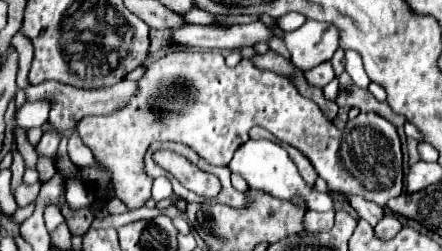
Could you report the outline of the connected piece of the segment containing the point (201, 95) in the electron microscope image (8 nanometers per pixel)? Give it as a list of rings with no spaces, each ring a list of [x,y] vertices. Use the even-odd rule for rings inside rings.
[[[186,48],[166,54],[162,60],[148,64],[148,72],[138,80],[140,92],[128,102],[128,106],[112,116],[86,116],[82,118],[72,132],[54,128],[50,122],[42,124],[44,132],[60,132],[60,136],[70,138],[74,132],[82,138],[82,142],[94,152],[96,160],[106,166],[112,174],[112,184],[116,188],[116,196],[126,202],[130,210],[144,206],[144,202],[151,197],[152,178],[144,170],[144,154],[152,142],[182,142],[190,146],[200,158],[204,158],[212,166],[228,166],[236,148],[240,148],[248,140],[250,126],[262,126],[270,130],[280,142],[286,142],[298,150],[302,150],[318,174],[328,182],[328,188],[342,194],[362,196],[372,200],[380,206],[386,206],[390,198],[402,194],[402,152],[400,152],[400,138],[386,118],[380,118],[374,112],[362,112],[358,118],[348,120],[346,128],[336,128],[318,108],[316,102],[298,94],[294,84],[270,70],[256,68],[250,60],[242,58],[238,66],[228,68],[224,56],[214,50],[198,50]]]

